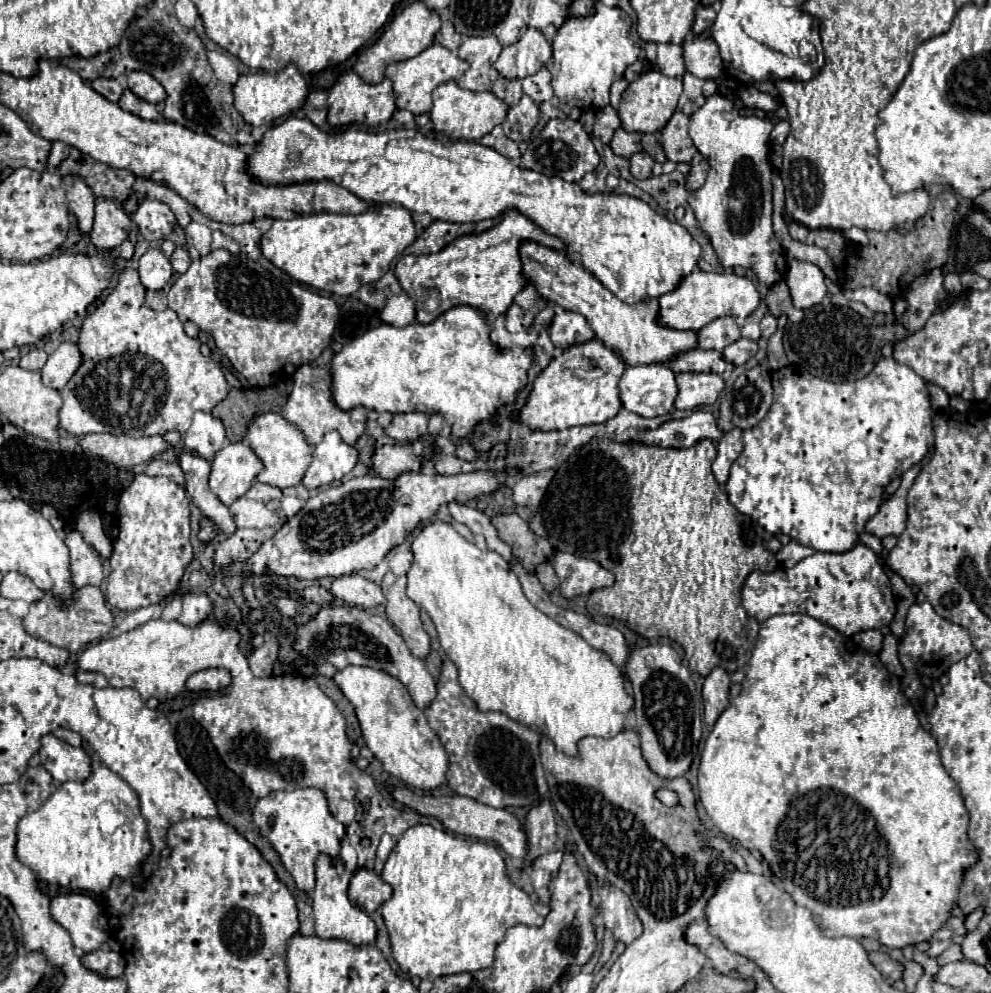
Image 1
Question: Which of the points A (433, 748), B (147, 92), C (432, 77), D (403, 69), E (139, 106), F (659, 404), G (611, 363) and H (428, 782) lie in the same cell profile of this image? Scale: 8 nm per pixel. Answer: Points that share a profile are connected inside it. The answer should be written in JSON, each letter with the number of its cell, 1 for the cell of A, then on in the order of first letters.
{"A":1,"B":2,"C":3,"D":3,"E":4,"F":5,"G":6,"H":1}

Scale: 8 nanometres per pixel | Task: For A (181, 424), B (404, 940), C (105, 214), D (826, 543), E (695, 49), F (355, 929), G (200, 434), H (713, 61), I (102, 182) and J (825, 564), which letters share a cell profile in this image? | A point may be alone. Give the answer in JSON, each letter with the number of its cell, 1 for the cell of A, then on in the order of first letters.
{"A":1,"B":2,"C":3,"D":4,"E":5,"F":6,"G":7,"H":5,"I":8,"J":9}

